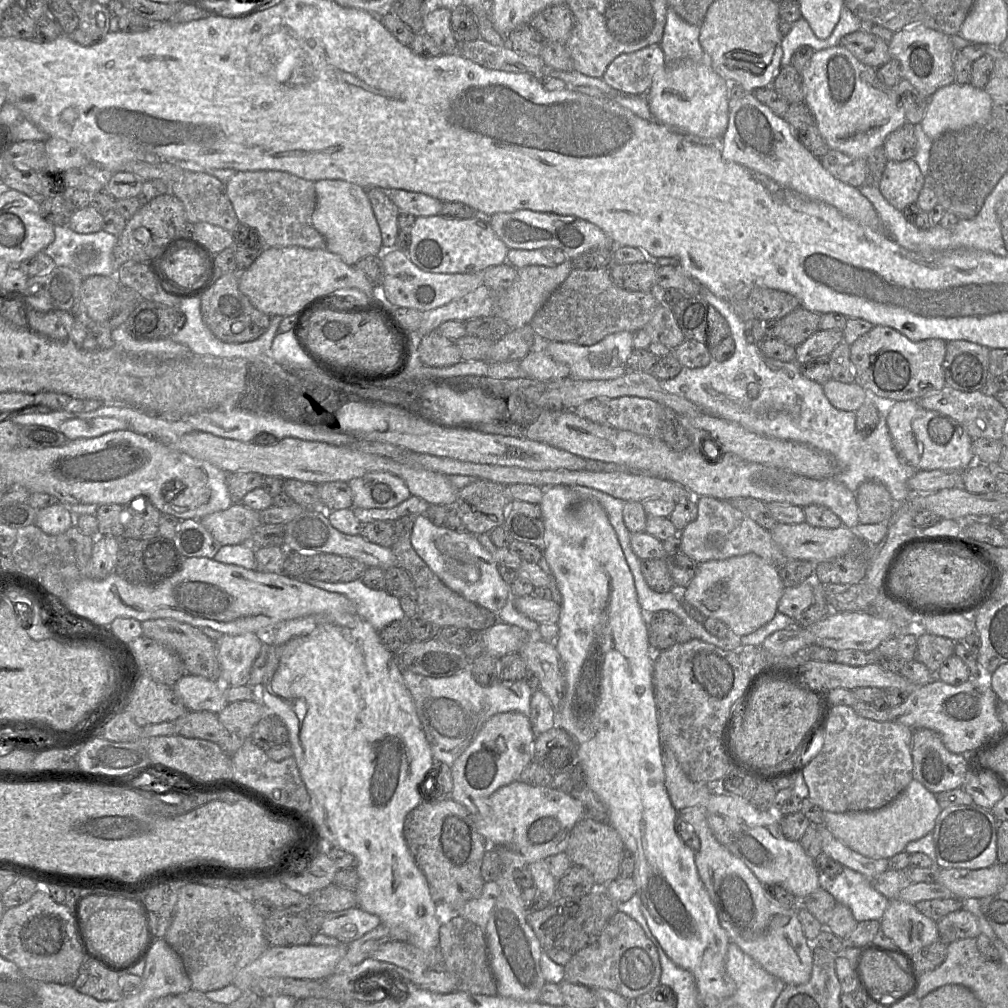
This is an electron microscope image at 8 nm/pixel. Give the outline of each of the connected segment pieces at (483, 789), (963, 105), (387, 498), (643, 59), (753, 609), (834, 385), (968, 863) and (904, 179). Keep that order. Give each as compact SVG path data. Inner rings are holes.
M520 712L499 713L489 718L470 745L455 759L451 766L453 789L450 797L463 805L475 817L479 812L476 800L485 801L499 788L518 780L526 766L533 761L534 739L535 735L529 717Z
M953 82L938 89L928 100L921 127L929 139L934 140L947 131L984 123L990 116L993 101L984 89L976 88L971 83L958 84Z
M372 472L347 483L352 491L353 506L362 509L390 509L407 500L411 493L405 482L388 472Z
M659 45L617 56L602 76L604 82L624 94L644 96L650 89L654 75L666 65Z
M749 553L699 563L694 578L679 593L685 605L704 618L724 622L734 634L742 637L753 633L774 618L784 591L785 586L778 568L760 556Z
M831 378L822 387L827 399L839 410L856 412L867 399L866 391L856 382L846 384Z
M960 804L943 808L939 813L933 838L935 844L935 864L940 868L980 869L997 862L998 820L991 810L978 805Z
M914 159L888 160L878 186L884 198L901 212L916 203L926 180Z

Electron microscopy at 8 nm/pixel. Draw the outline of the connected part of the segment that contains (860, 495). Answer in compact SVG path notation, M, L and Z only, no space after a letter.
M879 481L863 483L855 494L861 524L882 523L894 511L894 500L887 487Z

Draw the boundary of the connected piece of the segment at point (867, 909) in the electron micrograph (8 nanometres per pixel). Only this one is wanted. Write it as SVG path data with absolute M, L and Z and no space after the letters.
M848 867L834 878L822 878L822 887L838 903L849 907L858 922L880 921L889 903L889 899L874 889L867 877Z

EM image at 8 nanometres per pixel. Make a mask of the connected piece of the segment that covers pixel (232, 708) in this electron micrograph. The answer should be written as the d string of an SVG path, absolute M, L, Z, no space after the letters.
M237 701L229 703L217 715L231 736L250 739L255 726L265 714L266 709L259 701Z

